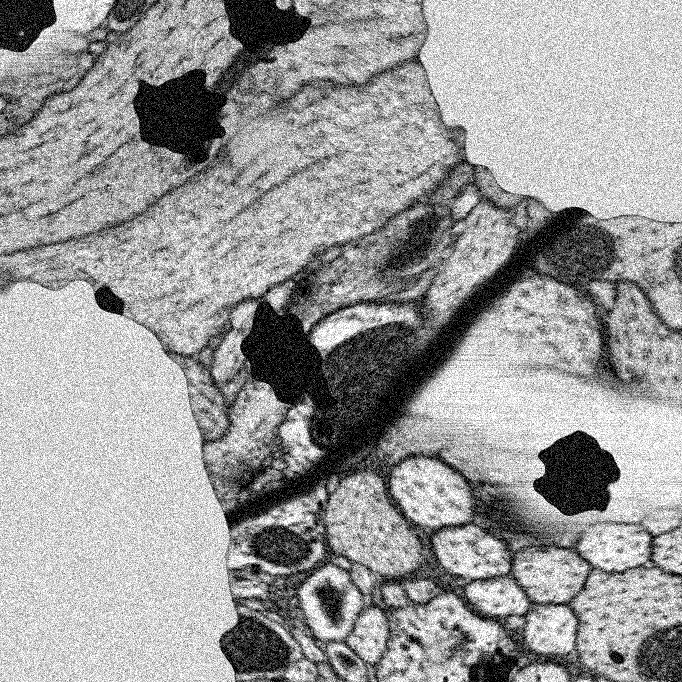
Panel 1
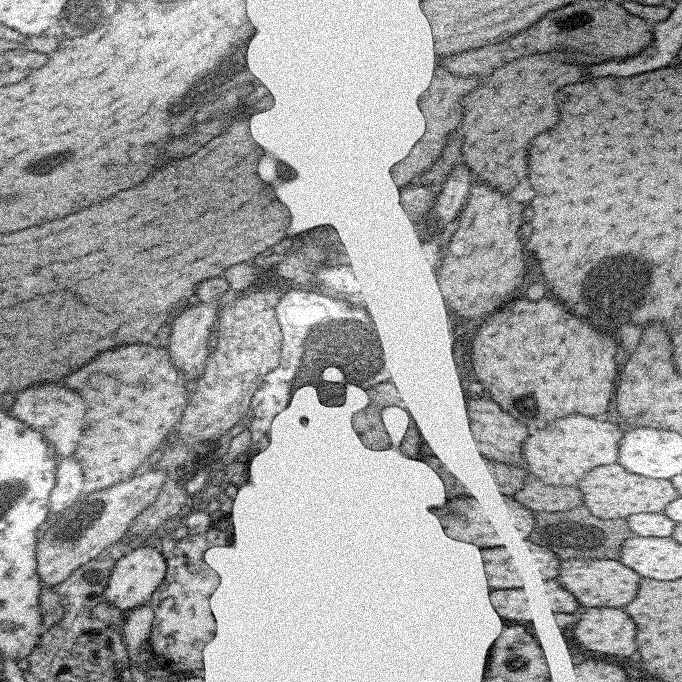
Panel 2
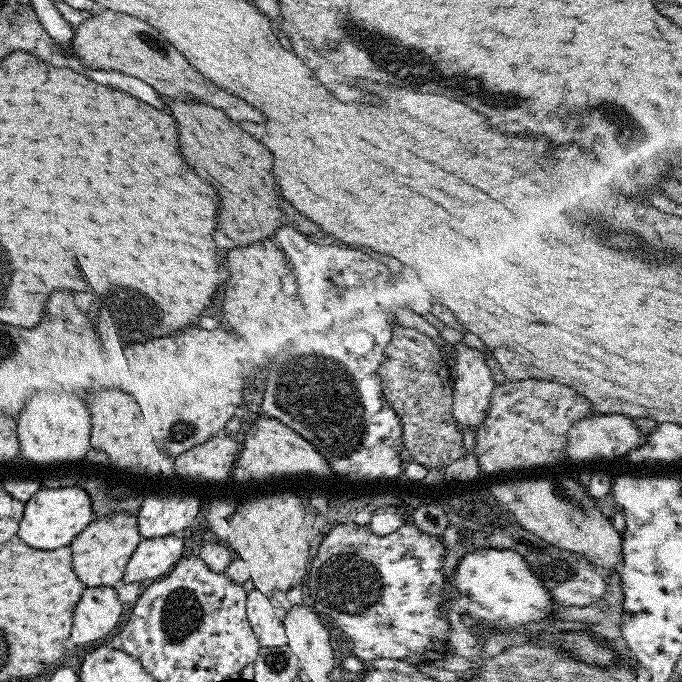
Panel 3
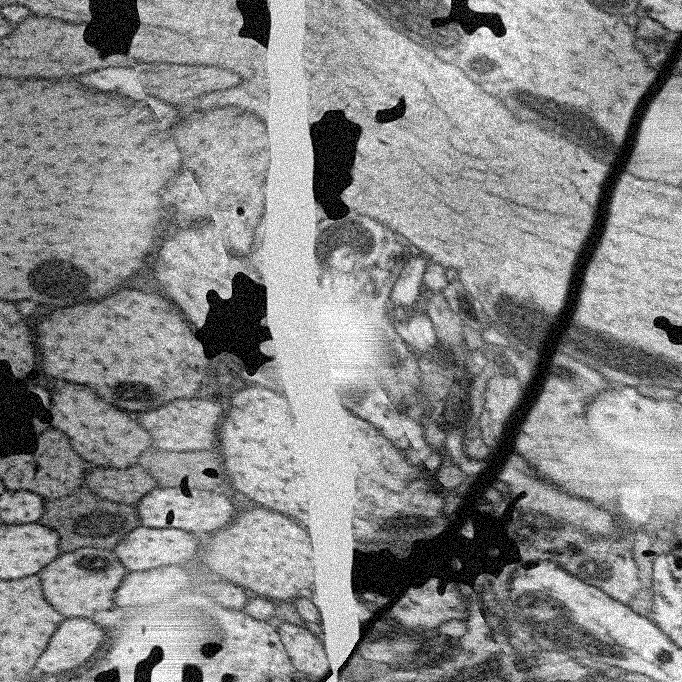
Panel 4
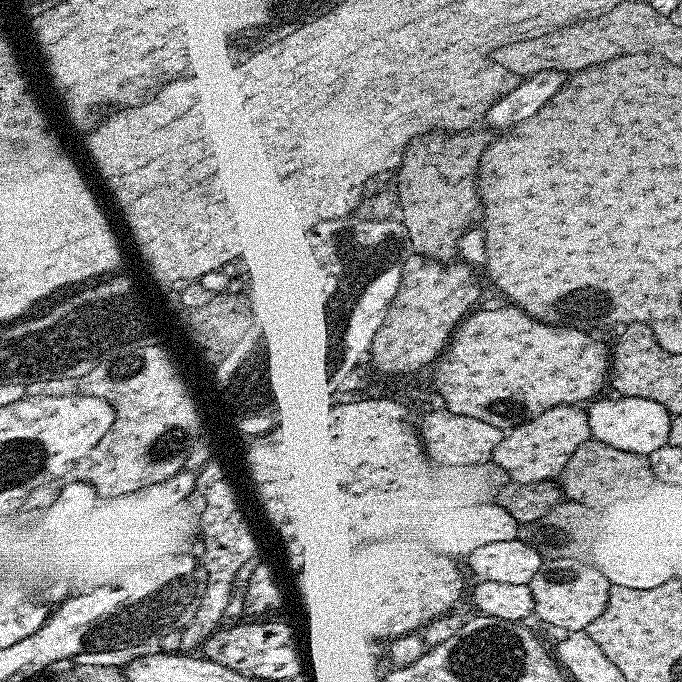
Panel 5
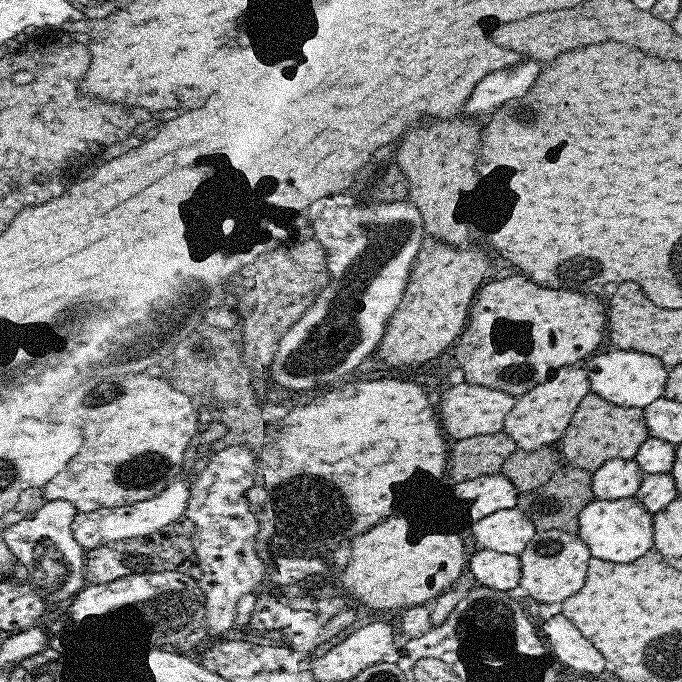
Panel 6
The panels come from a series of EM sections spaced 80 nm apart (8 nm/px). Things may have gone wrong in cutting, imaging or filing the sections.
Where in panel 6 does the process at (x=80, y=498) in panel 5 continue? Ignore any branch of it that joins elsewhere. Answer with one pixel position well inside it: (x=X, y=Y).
(x=44, y=543)

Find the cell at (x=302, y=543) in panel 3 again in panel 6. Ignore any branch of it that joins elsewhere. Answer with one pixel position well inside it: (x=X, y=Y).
(x=409, y=560)

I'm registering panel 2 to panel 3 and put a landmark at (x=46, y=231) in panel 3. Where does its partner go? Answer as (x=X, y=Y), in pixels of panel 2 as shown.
(x=672, y=252)

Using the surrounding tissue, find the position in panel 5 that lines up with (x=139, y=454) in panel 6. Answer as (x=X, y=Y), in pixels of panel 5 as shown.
(x=164, y=429)

